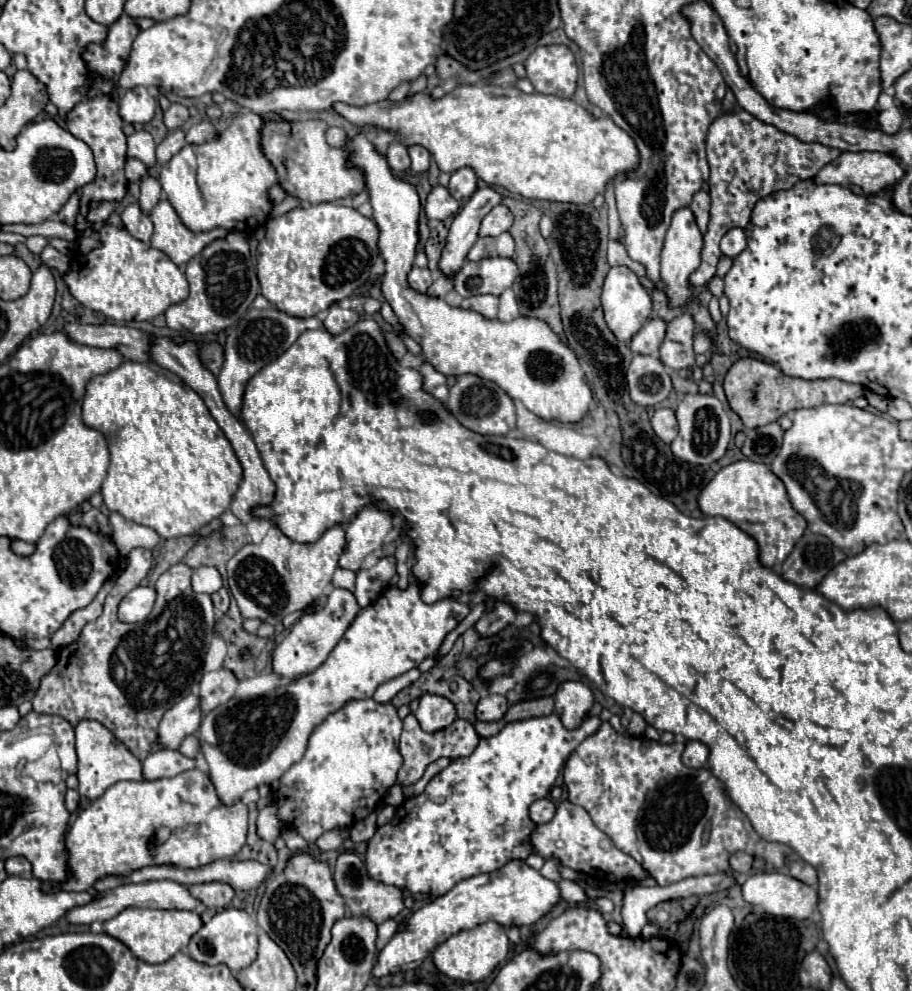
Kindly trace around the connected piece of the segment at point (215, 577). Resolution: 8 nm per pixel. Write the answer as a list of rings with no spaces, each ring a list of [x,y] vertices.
[[[197,567],[193,571],[193,591],[195,593],[215,593],[221,589],[223,581],[221,581],[221,575],[215,567]]]

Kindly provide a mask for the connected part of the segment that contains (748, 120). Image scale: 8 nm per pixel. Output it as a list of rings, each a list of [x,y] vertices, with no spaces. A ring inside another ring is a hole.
[[[733,111],[715,119],[707,135],[707,159],[711,167],[709,195],[711,195],[711,221],[707,235],[703,237],[701,267],[691,275],[691,283],[701,287],[715,275],[717,261],[723,255],[719,241],[733,227],[747,227],[751,211],[757,201],[769,197],[775,191],[791,189],[797,181],[811,179],[821,167],[837,159],[841,151],[825,147],[821,143],[803,143],[793,135],[777,131],[747,111]]]

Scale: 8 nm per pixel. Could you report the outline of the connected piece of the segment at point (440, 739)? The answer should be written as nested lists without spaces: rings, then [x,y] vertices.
[[[407,715],[403,719],[403,733],[401,733],[401,743],[399,743],[399,751],[403,755],[403,767],[399,769],[399,775],[397,775],[397,785],[401,787],[409,787],[413,785],[415,781],[419,781],[425,773],[425,769],[437,761],[439,757],[449,757],[449,759],[457,759],[457,757],[465,757],[465,755],[471,755],[479,743],[479,735],[473,727],[473,723],[469,723],[467,719],[455,719],[449,727],[441,729],[441,731],[435,731],[435,733],[425,733],[417,719],[413,715]]]

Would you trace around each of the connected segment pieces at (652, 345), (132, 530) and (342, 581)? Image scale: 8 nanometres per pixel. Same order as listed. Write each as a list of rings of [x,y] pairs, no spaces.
[[[647,319],[639,333],[631,339],[631,353],[635,355],[657,355],[659,345],[665,337],[667,323],[663,319]]]
[[[111,513],[109,521],[113,527],[113,535],[111,535],[113,543],[121,555],[127,555],[131,549],[137,549],[137,547],[153,549],[161,541],[161,537],[151,527],[137,525],[119,513]]]
[[[337,569],[333,575],[333,585],[347,591],[355,591],[355,573],[347,569]]]

